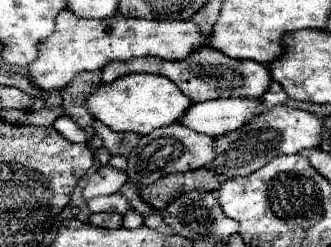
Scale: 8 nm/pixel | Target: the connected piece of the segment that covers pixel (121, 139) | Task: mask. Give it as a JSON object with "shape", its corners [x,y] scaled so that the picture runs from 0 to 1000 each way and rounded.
{"shape":[[[287,490],[281,522],[311,563],[311,595],[323,595],[335,628],[384,628],[414,595],[420,575],[414,538],[347,538],[323,522],[305,490]]]}

